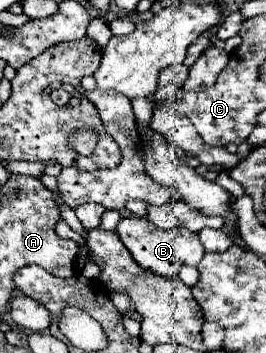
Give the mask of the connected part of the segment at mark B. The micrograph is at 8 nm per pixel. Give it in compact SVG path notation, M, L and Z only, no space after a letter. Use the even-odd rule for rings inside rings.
M123 217L117 225L117 235L121 237L123 245L131 251L133 259L157 275L165 275L171 279L179 277L179 271L183 265L197 265L199 259L205 255L205 249L197 237L197 233L189 229L157 229L153 223L149 223L145 217Z

